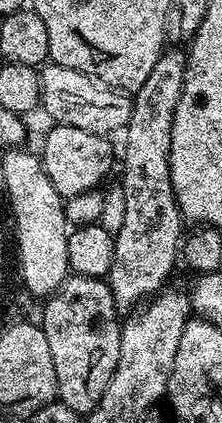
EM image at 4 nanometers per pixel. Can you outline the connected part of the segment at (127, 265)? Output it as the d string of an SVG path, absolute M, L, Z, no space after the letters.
M179 47L168 48L157 59L153 71L149 71L145 83L141 83L141 87L133 93L131 118L125 130L127 138L123 141L121 184L125 195L125 219L121 223L121 231L113 235L115 250L109 274L115 306L121 311L138 310L168 284L167 276L170 275L175 261L177 265L177 250L185 236L185 222L177 207L177 199L173 195L173 183L169 175L169 143L173 131L173 111L177 111L177 102L181 100L181 87L185 87L186 70L186 52Z

